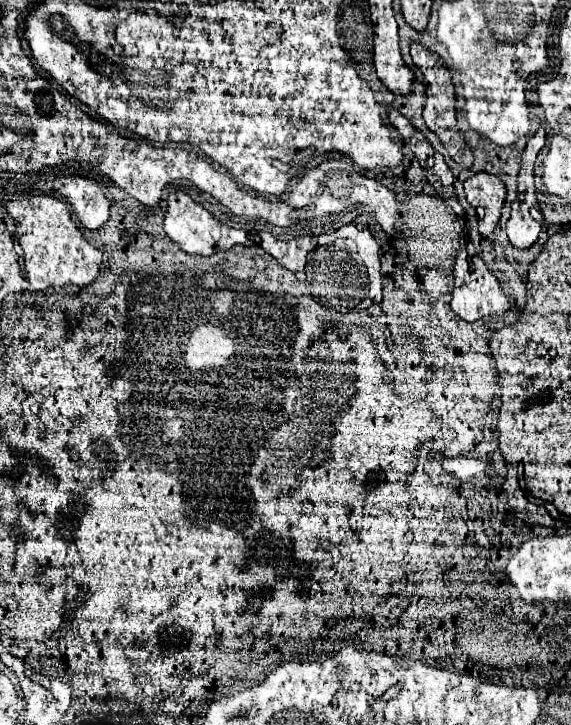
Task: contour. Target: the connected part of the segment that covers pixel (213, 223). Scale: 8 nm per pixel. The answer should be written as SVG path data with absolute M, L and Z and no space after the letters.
M175 192L169 196L169 208L165 214L165 232L167 236L179 244L181 250L189 252L189 254L201 254L201 256L211 256L217 250L227 250L231 246L237 244L237 236L233 234L233 230L221 222L217 222L201 204L193 202L189 198L189 194L185 192Z

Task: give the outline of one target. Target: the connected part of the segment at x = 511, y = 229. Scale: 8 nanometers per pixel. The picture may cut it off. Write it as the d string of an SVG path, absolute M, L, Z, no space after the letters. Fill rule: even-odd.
M511 210L511 216L505 224L505 232L515 248L525 250L537 242L541 226L543 218L533 216L533 210Z

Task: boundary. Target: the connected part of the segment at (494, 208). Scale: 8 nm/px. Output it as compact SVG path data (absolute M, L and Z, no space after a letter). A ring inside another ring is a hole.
M479 172L465 180L465 196L473 208L483 210L483 218L479 220L479 234L487 238L501 216L501 208L505 202L505 184L487 172Z

